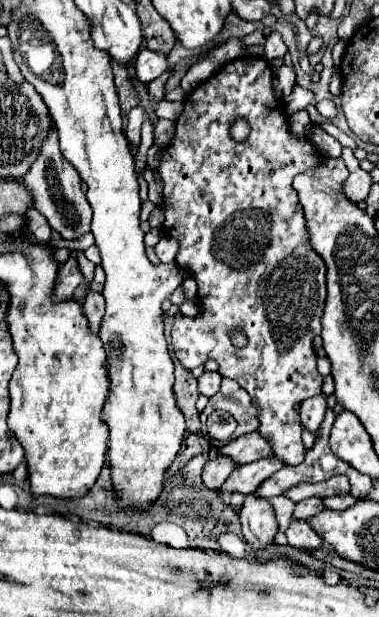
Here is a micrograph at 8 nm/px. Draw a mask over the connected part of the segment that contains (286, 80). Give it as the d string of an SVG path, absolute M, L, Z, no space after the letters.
M282 65L274 71L274 91L278 91L278 97L286 97L292 93L292 87L296 85L296 75L292 67Z

